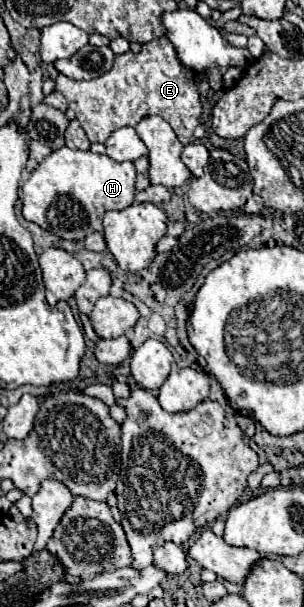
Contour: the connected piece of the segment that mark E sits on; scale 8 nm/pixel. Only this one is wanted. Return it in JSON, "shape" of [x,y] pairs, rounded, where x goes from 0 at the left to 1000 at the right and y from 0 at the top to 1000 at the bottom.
{"shape":[[[546,61],[467,74],[454,91],[434,84],[382,91],[368,114],[316,130],[243,133],[191,124],[184,150],[197,150],[250,183],[250,196],[283,216],[296,236],[342,236],[368,216],[395,209],[447,209],[467,193],[520,189],[559,203],[599,239],[625,239],[638,236],[632,219],[664,189],[651,124],[592,104],[579,81]]]}

